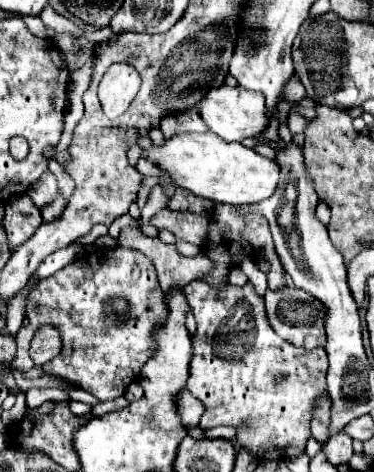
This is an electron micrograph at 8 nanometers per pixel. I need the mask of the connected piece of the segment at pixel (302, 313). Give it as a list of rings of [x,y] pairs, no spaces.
[[[287,287],[283,291],[271,291],[267,289],[265,293],[265,307],[269,315],[271,327],[289,343],[305,349],[315,349],[325,345],[325,329],[323,329],[323,319],[325,319],[325,307],[311,297],[309,293],[301,289]]]

